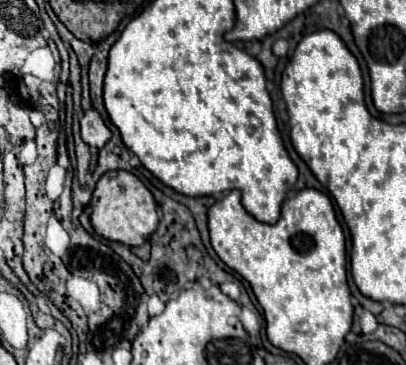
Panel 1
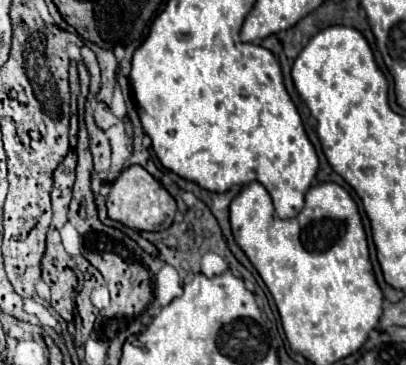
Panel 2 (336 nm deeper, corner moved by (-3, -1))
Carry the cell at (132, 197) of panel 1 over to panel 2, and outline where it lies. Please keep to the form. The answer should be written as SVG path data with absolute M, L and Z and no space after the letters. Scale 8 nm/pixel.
M130 166L114 180L112 190L106 198L106 206L108 206L108 216L114 222L120 222L140 232L166 230L174 222L174 216L176 216L176 200L142 166Z

